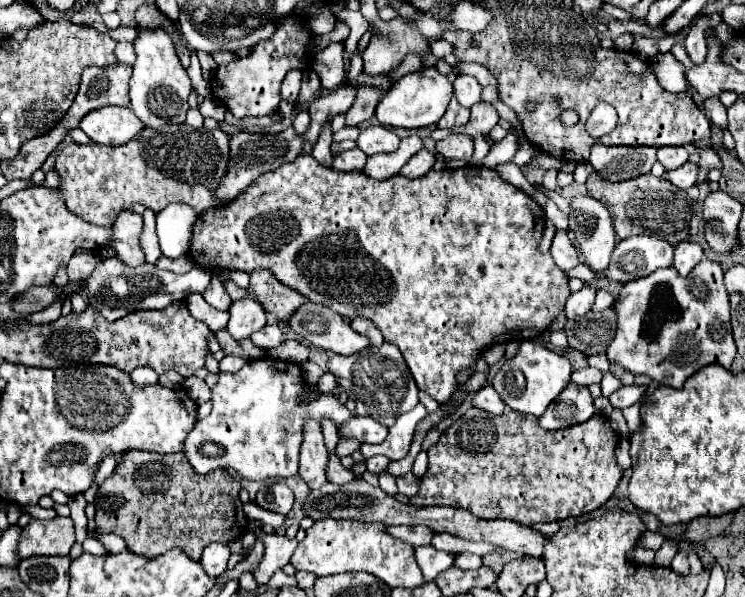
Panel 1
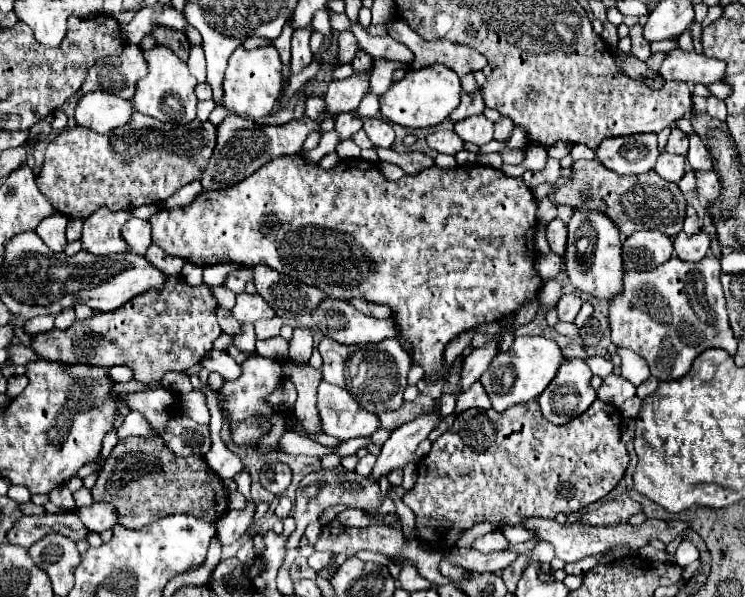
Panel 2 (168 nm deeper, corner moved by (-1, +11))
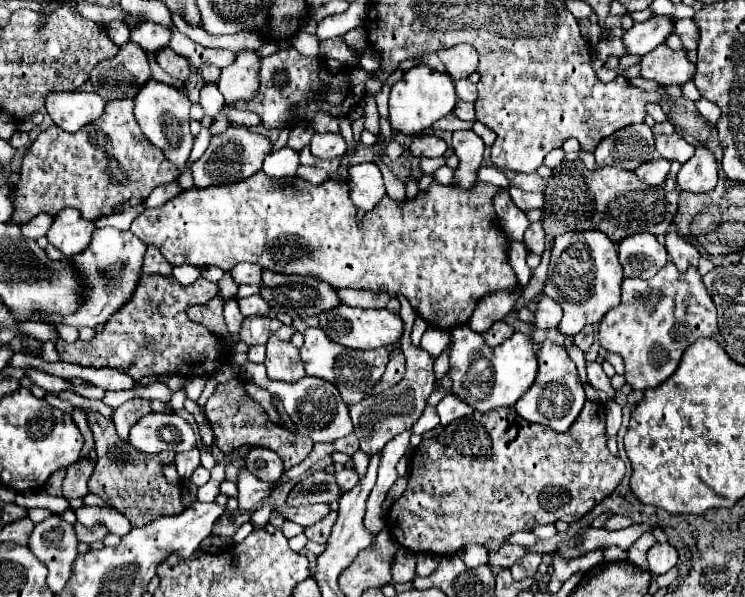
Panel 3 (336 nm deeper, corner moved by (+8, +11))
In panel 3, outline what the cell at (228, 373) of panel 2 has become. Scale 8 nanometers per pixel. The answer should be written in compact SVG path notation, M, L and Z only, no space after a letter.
M247 363L241 369L241 375L251 381L257 383L259 387L267 389L273 395L279 395L283 401L283 409L289 415L291 423L295 423L297 431L301 435L307 435L313 439L313 443L325 443L325 441L337 441L345 435L349 435L353 431L351 425L351 417L349 417L349 407L345 405L345 401L341 399L337 387L333 387L333 383L319 379L319 377L301 377L295 383L285 383L285 381L271 381L267 377L265 365L257 365L257 363Z

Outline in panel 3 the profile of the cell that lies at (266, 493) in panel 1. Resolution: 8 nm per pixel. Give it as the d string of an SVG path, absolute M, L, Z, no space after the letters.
M255 447L245 455L245 467L265 481L277 481L283 475L283 461L277 453L265 447Z

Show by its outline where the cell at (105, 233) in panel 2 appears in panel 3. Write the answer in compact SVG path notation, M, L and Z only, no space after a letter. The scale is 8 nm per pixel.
M61 209L61 213L53 215L53 223L47 231L47 241L65 257L71 257L89 245L93 229L95 225L91 221L81 221L77 209Z

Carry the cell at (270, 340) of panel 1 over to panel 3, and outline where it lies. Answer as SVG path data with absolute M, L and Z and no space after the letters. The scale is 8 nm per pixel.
M245 317L241 323L241 341L247 345L263 345L269 339L269 317Z

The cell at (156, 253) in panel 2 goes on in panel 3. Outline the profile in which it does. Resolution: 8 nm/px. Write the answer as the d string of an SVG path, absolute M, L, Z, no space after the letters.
M147 247L145 253L145 263L143 263L143 273L157 273L157 275L171 275L171 263L165 261L165 257L159 253L157 247Z

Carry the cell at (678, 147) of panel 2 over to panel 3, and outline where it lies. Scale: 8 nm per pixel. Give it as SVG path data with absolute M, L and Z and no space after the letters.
M673 133L673 135L659 135L655 137L655 149L663 159L669 161L679 161L679 163L687 163L693 153L695 147L691 143L687 143L681 135Z

